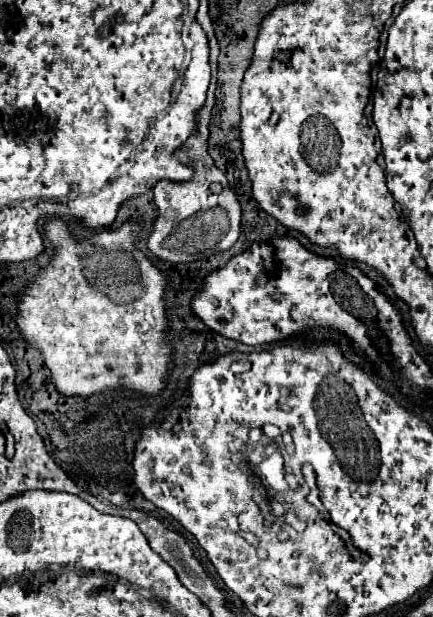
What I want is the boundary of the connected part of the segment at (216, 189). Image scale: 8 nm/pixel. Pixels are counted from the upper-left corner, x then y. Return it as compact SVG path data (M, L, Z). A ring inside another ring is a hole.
M210 154L194 164L198 174L188 182L170 182L162 180L154 186L154 204L158 216L154 220L152 232L148 236L148 250L162 262L182 264L196 256L196 252L206 250L228 250L240 236L240 204L230 190L226 176L214 166ZM218 212L224 212L228 224L218 224Z

